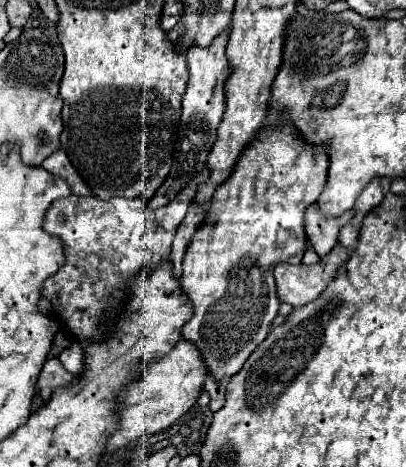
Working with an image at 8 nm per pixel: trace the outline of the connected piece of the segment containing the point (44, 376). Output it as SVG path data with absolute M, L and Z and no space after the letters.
M51 358L45 362L45 366L39 374L39 382L37 382L39 396L43 398L43 402L47 402L57 386L67 386L67 384L71 384L71 380L73 380L73 376L65 370L65 366L59 362L59 358Z

